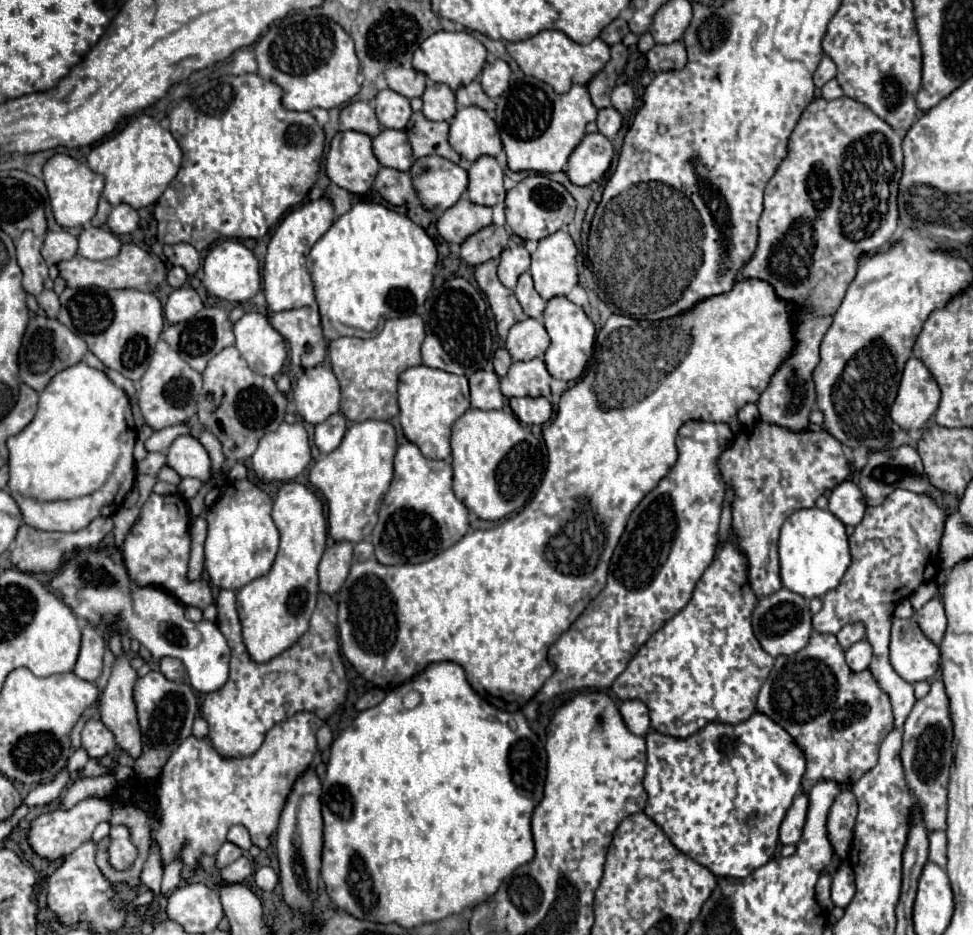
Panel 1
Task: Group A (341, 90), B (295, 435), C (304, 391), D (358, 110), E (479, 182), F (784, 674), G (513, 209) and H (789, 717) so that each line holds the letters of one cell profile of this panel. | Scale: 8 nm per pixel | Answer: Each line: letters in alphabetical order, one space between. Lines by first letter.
A
B
C
D
E
F H
G

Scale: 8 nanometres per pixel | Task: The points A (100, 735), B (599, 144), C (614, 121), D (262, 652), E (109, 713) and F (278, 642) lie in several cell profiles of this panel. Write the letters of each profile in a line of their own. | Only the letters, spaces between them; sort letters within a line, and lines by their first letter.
A
B
C
D F
E

